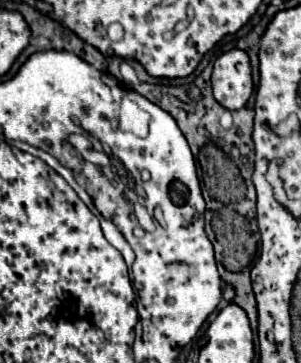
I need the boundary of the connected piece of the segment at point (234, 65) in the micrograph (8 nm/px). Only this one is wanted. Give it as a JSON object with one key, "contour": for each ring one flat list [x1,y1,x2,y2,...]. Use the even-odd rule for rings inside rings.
{"contour":[[232,49,216,59,212,73,212,91,222,107,230,111,242,109,248,103,252,89,254,83,246,51]]}

